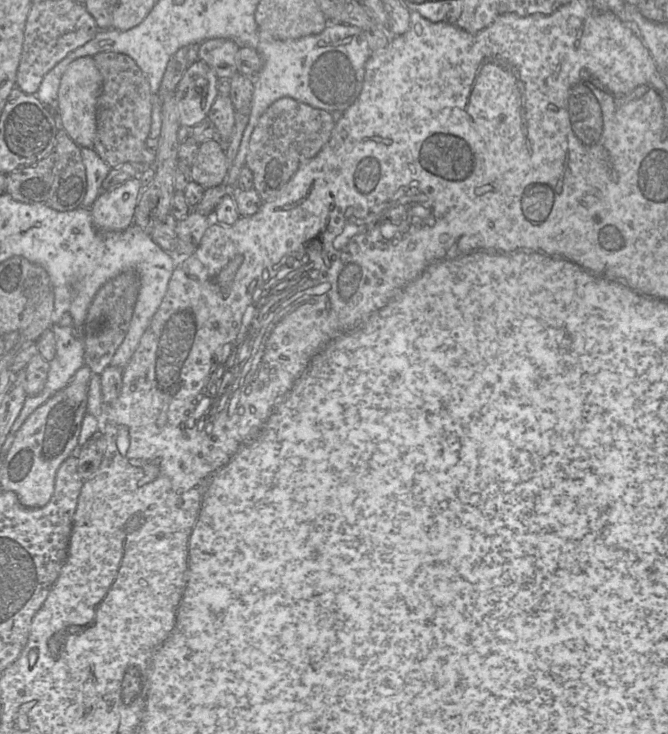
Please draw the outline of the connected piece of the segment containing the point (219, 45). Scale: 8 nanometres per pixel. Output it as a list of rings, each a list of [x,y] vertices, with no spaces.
[[[208,39],[200,44],[198,59],[205,62],[218,78],[231,79],[238,74],[235,57],[239,48],[230,39]]]

